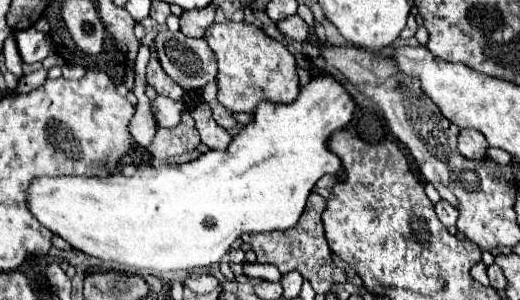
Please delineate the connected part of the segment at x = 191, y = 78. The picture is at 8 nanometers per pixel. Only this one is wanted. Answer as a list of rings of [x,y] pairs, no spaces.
[[[160,30],[154,38],[156,54],[158,60],[164,68],[166,74],[170,74],[184,90],[200,90],[208,82],[214,82],[216,78],[216,56],[206,44],[206,40],[196,40],[188,38],[182,32],[170,32],[170,30]]]

